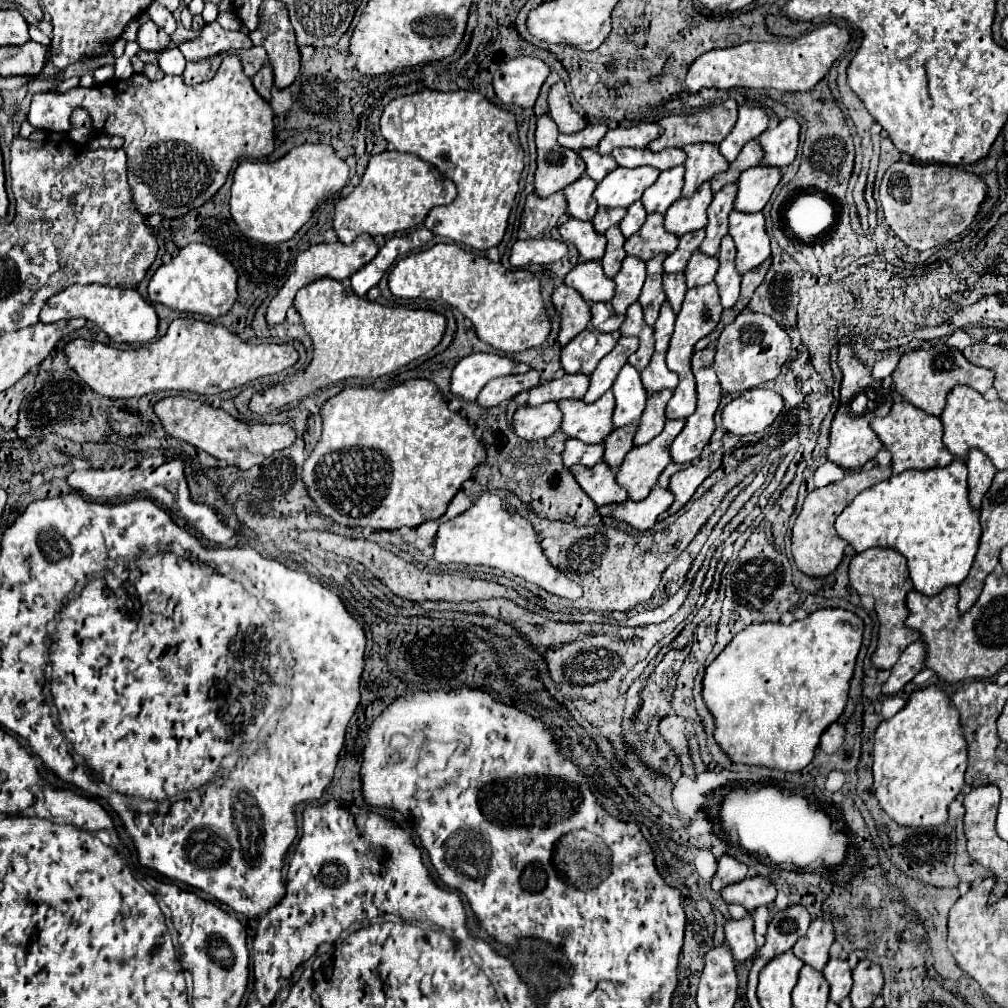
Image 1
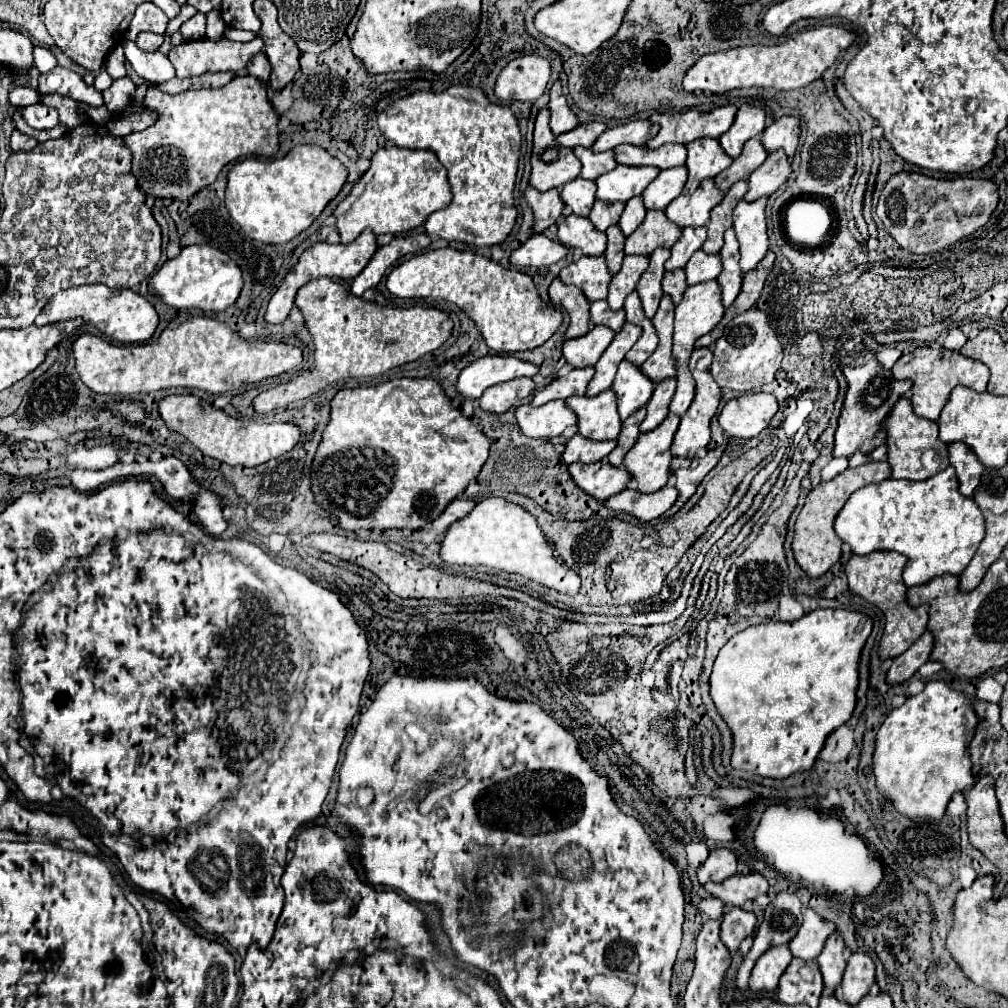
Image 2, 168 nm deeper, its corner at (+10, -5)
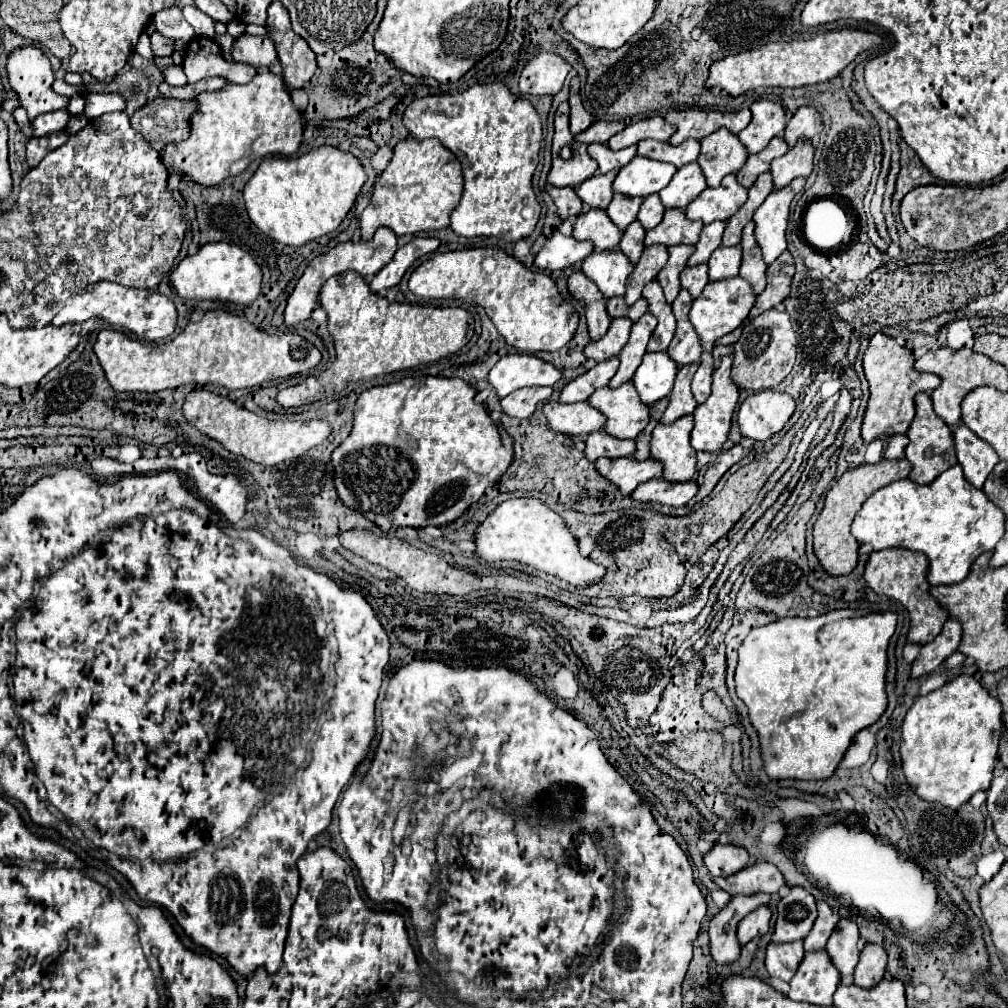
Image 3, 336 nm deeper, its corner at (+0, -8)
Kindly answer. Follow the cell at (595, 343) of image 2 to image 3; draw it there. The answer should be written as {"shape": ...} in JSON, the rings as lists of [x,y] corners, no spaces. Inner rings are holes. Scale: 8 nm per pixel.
{"shape":[[[615,318],[611,322],[607,334],[597,342],[589,342],[583,350],[583,354],[595,362],[603,362],[611,356],[617,356],[629,338],[629,330],[631,330],[631,320]]]}

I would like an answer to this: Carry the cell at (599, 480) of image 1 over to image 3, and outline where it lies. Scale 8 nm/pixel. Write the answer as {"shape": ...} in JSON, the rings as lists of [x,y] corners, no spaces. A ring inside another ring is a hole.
{"shape":[[[599,458],[595,460],[595,468],[605,480],[617,486],[623,496],[629,496],[639,484],[661,476],[661,464],[651,458],[645,462],[633,458]]]}

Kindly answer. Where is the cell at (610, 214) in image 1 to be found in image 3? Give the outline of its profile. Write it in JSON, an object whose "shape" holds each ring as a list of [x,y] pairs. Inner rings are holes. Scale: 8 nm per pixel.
{"shape":[[[613,194],[613,200],[607,206],[607,216],[619,230],[623,230],[637,218],[637,210],[641,202],[643,202],[641,198],[627,198],[627,196]]]}

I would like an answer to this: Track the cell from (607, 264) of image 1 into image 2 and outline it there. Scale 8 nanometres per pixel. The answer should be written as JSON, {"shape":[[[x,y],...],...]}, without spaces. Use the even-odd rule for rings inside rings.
{"shape":[[[611,225],[607,229],[607,251],[605,251],[605,259],[607,259],[607,265],[609,265],[609,271],[615,275],[619,273],[621,269],[621,263],[623,263],[623,257],[625,257],[625,251],[623,251],[623,245],[625,245],[625,235],[621,235],[621,227],[619,225]]]}

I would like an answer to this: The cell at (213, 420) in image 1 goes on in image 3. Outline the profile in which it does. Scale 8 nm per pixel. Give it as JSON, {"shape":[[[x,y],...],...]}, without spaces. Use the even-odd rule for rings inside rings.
{"shape":[[[191,392],[183,404],[183,416],[191,426],[195,426],[201,434],[219,442],[231,454],[243,456],[251,462],[275,466],[283,460],[297,458],[309,448],[321,444],[329,434],[331,426],[323,420],[307,420],[307,422],[273,422],[263,416],[257,416],[243,406],[237,406],[233,400],[213,394],[213,392]]]}

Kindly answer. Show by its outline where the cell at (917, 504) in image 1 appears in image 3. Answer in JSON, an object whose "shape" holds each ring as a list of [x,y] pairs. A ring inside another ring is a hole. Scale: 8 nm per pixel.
{"shape":[[[957,464],[927,486],[919,486],[905,478],[879,488],[857,512],[851,534],[857,542],[867,542],[875,550],[907,548],[923,552],[929,560],[927,582],[935,586],[961,582],[973,560],[979,554],[993,550],[1001,540],[1005,532],[1003,524],[1003,512],[983,494],[983,490],[977,490],[963,478],[961,466]]]}

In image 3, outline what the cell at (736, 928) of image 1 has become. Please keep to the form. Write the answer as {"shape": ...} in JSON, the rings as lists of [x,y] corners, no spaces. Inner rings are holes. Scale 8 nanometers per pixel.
{"shape":[[[759,906],[751,914],[747,914],[739,926],[737,926],[737,940],[741,946],[751,942],[757,936],[767,934],[769,930],[769,920],[771,920],[771,910],[767,906]]]}

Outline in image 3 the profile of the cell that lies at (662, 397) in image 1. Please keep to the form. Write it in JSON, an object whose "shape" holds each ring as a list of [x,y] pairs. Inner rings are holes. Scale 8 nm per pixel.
{"shape":[[[689,364],[677,372],[675,386],[669,394],[669,406],[667,406],[665,414],[661,416],[661,424],[673,424],[677,418],[691,414],[697,408],[695,398],[691,396],[691,388],[689,388],[695,370],[697,370],[697,364],[693,364],[693,366]]]}

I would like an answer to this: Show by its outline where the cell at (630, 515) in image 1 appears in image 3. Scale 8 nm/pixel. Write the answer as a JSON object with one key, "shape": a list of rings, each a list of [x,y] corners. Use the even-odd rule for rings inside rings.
{"shape":[[[655,478],[655,480],[643,482],[639,488],[635,488],[631,498],[635,502],[653,502],[653,504],[661,504],[661,506],[679,508],[679,506],[685,506],[695,494],[697,494],[695,482],[671,484],[663,478]]]}

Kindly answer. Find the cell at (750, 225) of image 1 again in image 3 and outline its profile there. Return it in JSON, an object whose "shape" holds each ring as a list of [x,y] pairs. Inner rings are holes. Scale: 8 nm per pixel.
{"shape":[[[797,178],[783,190],[771,192],[765,202],[755,210],[755,240],[763,252],[763,260],[771,264],[787,248],[785,230],[789,218],[789,204],[793,196],[805,186],[805,178]]]}

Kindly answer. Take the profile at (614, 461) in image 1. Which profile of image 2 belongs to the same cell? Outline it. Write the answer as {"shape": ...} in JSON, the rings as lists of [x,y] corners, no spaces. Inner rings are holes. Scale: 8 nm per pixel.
{"shape":[[[645,407],[639,409],[639,411],[635,411],[633,415],[629,415],[629,417],[623,421],[623,429],[621,429],[621,433],[619,433],[619,437],[617,437],[617,447],[615,447],[613,453],[609,453],[609,457],[607,457],[611,465],[621,467],[623,457],[627,455],[627,451],[633,447],[633,443],[635,443],[637,437],[639,437],[639,425],[641,425],[643,419],[645,419]]]}

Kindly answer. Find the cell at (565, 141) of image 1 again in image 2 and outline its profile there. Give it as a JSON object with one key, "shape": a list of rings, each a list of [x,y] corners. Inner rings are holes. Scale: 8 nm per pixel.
{"shape":[[[591,121],[591,123],[581,123],[577,125],[575,129],[571,129],[569,133],[563,133],[557,137],[557,141],[563,145],[563,147],[577,147],[577,145],[583,145],[583,147],[591,147],[595,143],[595,139],[607,129],[607,125],[603,121]]]}

